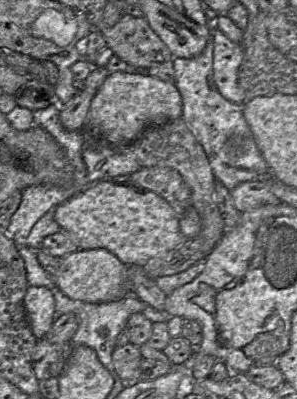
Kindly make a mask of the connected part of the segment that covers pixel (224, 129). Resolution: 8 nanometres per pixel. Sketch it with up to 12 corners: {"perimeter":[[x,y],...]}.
{"perimeter":[[213,41],[174,58],[182,119],[228,190],[270,177],[242,105],[213,79]]}

